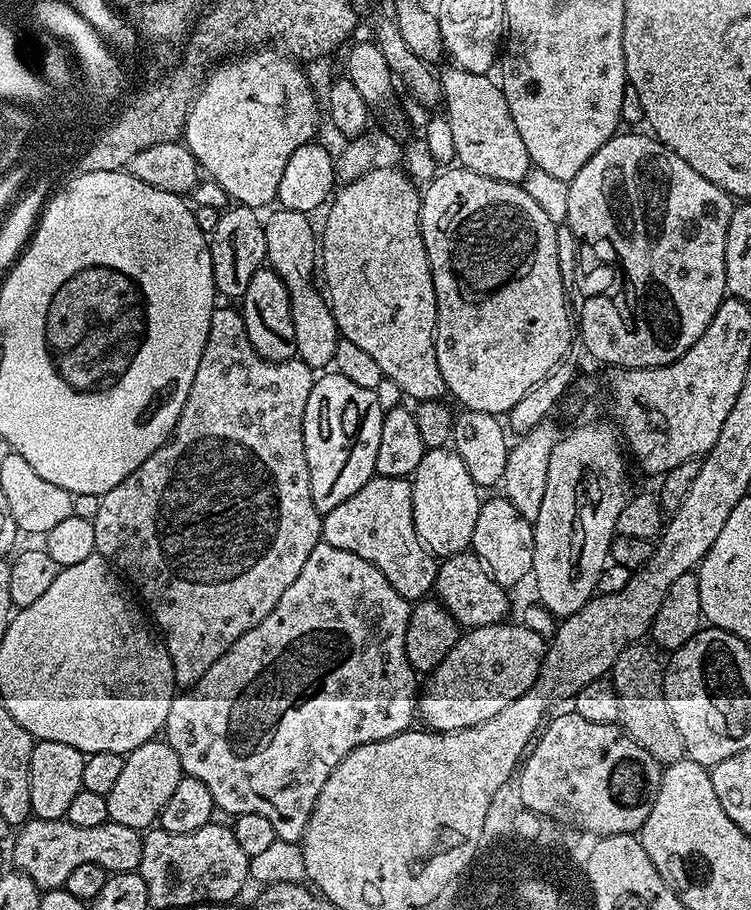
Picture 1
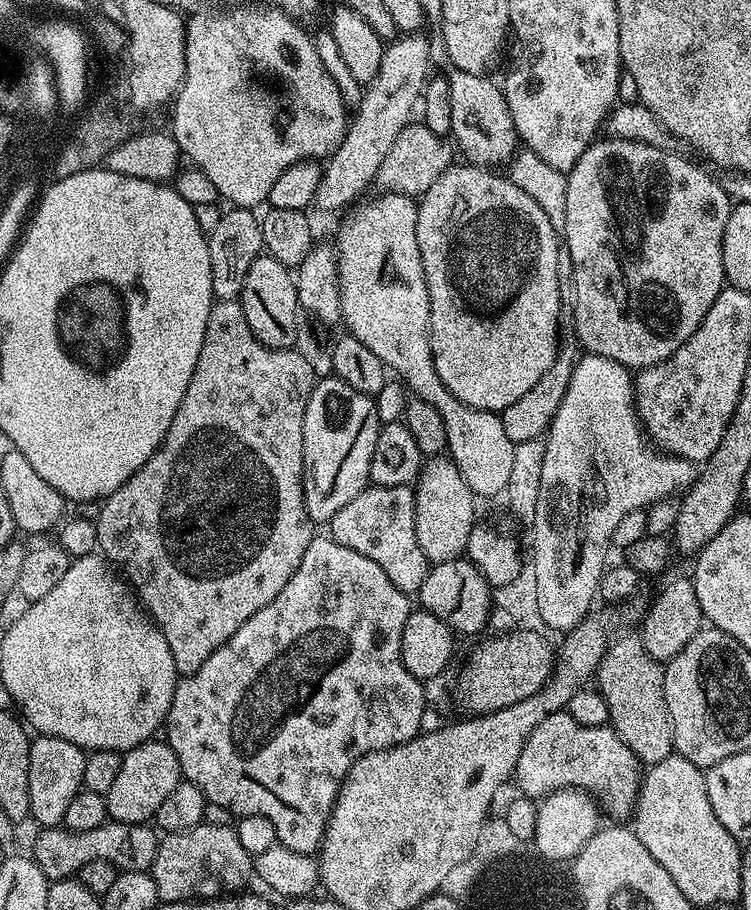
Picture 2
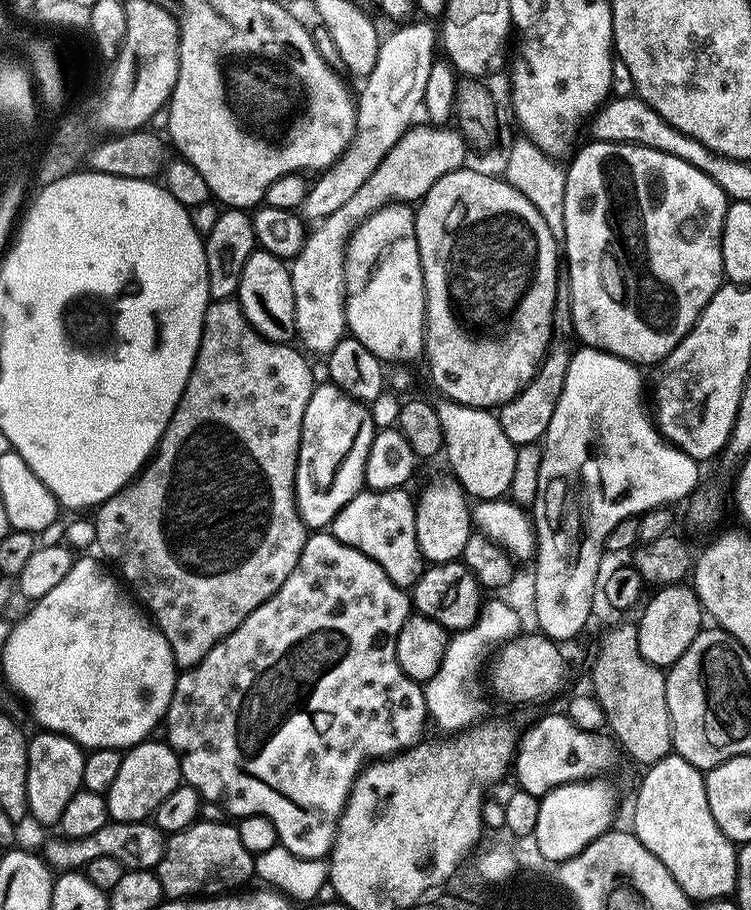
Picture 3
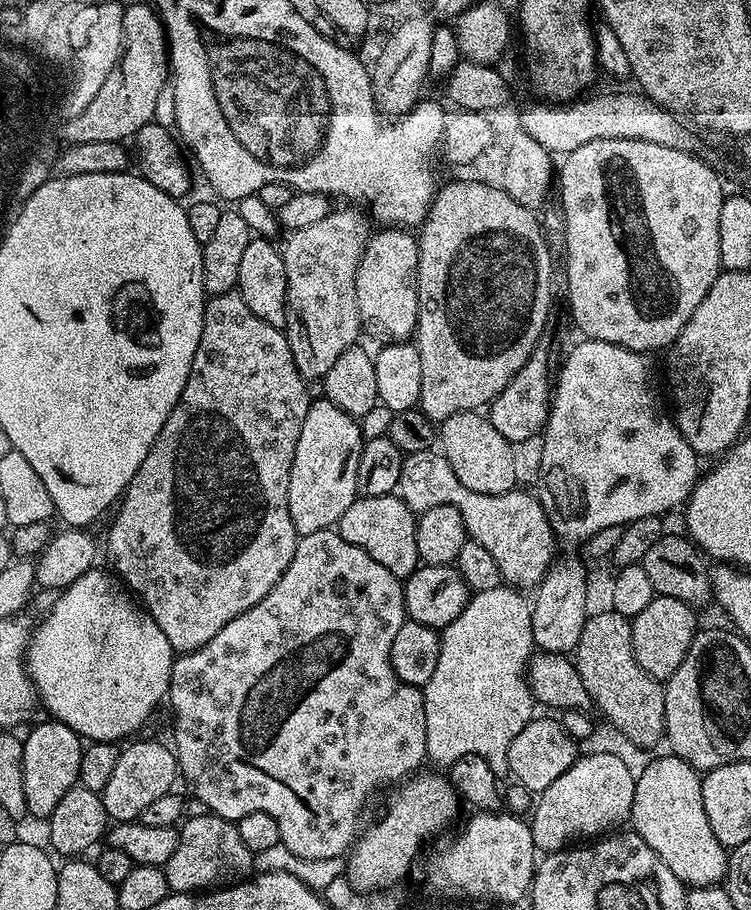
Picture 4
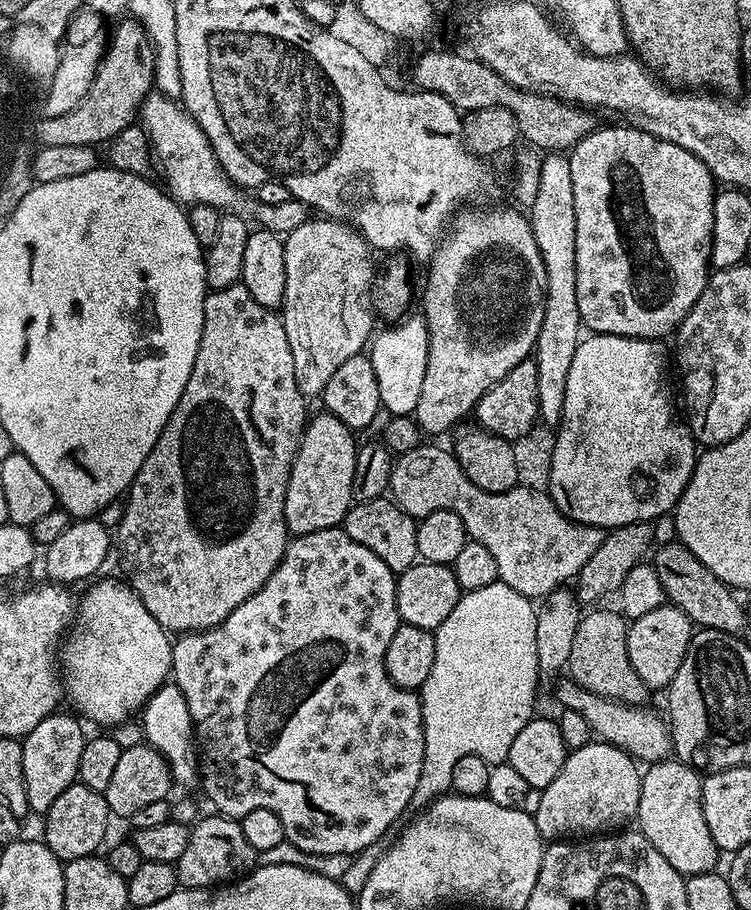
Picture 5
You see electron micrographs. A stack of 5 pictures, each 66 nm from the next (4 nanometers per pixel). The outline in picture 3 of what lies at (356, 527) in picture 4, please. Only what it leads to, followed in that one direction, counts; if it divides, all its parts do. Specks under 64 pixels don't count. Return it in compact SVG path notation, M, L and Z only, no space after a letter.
M407 487L374 492L362 490L332 519L330 531L338 542L374 558L382 570L398 587L408 590L418 582L424 572L426 561L420 553L416 537L416 500Z

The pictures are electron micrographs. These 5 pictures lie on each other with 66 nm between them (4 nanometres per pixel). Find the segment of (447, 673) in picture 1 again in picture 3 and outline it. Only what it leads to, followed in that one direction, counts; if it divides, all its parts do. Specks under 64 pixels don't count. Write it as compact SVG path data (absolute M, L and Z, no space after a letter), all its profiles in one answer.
M539 631L520 634L499 651L494 672L496 688L516 704L536 704L539 700L552 700L568 680L568 660L559 643Z

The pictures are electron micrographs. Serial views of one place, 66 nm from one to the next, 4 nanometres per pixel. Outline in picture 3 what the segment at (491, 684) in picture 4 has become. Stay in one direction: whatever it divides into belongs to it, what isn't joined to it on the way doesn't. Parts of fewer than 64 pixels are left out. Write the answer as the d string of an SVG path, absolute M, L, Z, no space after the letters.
M499 598L485 601L471 626L459 629L448 641L446 654L438 673L425 683L424 697L429 719L446 734L456 734L473 727L483 716L484 702L480 694L480 674L488 658L519 635L518 614Z

